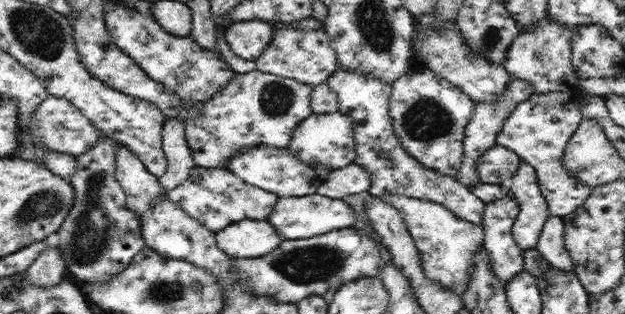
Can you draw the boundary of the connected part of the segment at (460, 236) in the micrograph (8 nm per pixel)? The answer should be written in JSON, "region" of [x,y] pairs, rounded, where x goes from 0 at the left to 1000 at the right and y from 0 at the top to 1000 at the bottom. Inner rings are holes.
{"region":[[[626,611],[613,615],[608,637],[642,675],[670,783],[677,850],[686,882],[709,898],[712,911],[725,911],[736,936],[746,904],[752,818],[763,783],[773,780],[774,729],[746,697],[738,697],[709,650],[680,627]]]}

